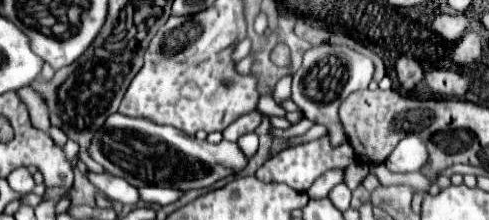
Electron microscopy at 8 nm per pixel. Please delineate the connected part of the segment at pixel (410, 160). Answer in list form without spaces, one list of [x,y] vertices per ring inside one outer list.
[[[408,135],[396,145],[396,149],[390,153],[390,157],[384,163],[390,171],[420,171],[426,159],[428,153],[422,137]]]

